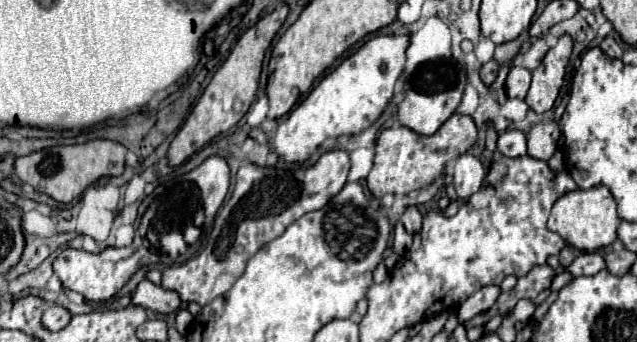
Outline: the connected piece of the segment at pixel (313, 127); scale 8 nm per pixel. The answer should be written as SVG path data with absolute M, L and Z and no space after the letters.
M375 34L355 54L329 72L291 114L279 120L271 148L287 162L303 162L329 136L359 134L369 128L393 98L395 82L405 68L409 34Z

